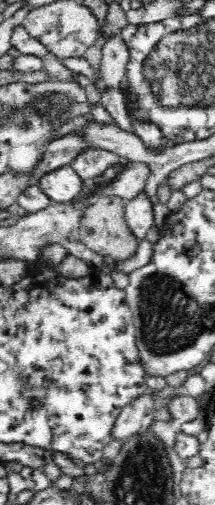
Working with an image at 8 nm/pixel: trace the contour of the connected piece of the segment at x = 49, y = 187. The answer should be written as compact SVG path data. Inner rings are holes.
M70 164L47 172L38 182L45 194L60 204L73 202L79 198L83 184L83 179Z

